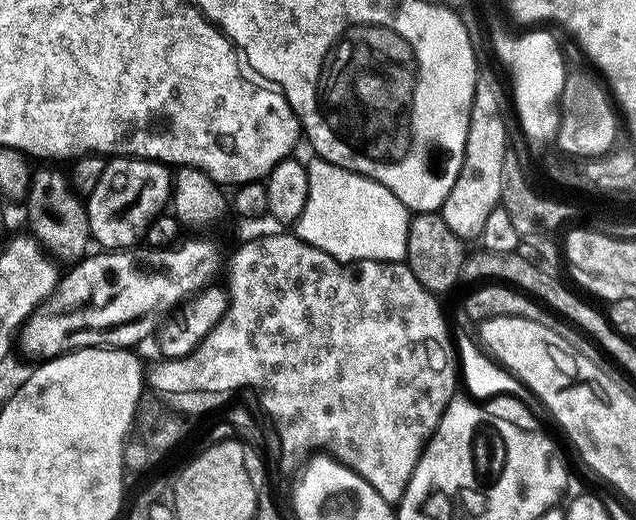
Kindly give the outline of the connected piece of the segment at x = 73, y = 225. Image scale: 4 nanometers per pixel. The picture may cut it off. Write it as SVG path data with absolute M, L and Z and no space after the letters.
M43 169L40 173L38 170L30 182L30 189L25 196L26 203L27 221L32 229L30 232L56 262L75 263L88 252L87 244L92 244L93 238L87 222L87 206L72 190L64 174L62 177L55 169Z

